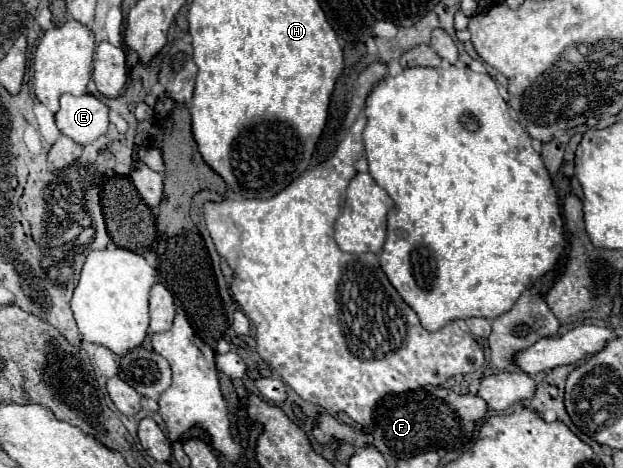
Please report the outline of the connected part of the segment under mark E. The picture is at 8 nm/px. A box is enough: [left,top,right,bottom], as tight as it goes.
[56,95,108,145]

